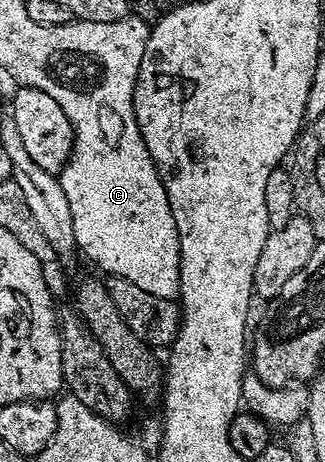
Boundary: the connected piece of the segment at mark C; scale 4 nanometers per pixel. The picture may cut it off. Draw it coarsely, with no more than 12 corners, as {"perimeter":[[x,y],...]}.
{"perimeter":[[47,26],[75,133],[57,176],[82,257],[179,289],[169,196],[137,128],[149,30]]}

